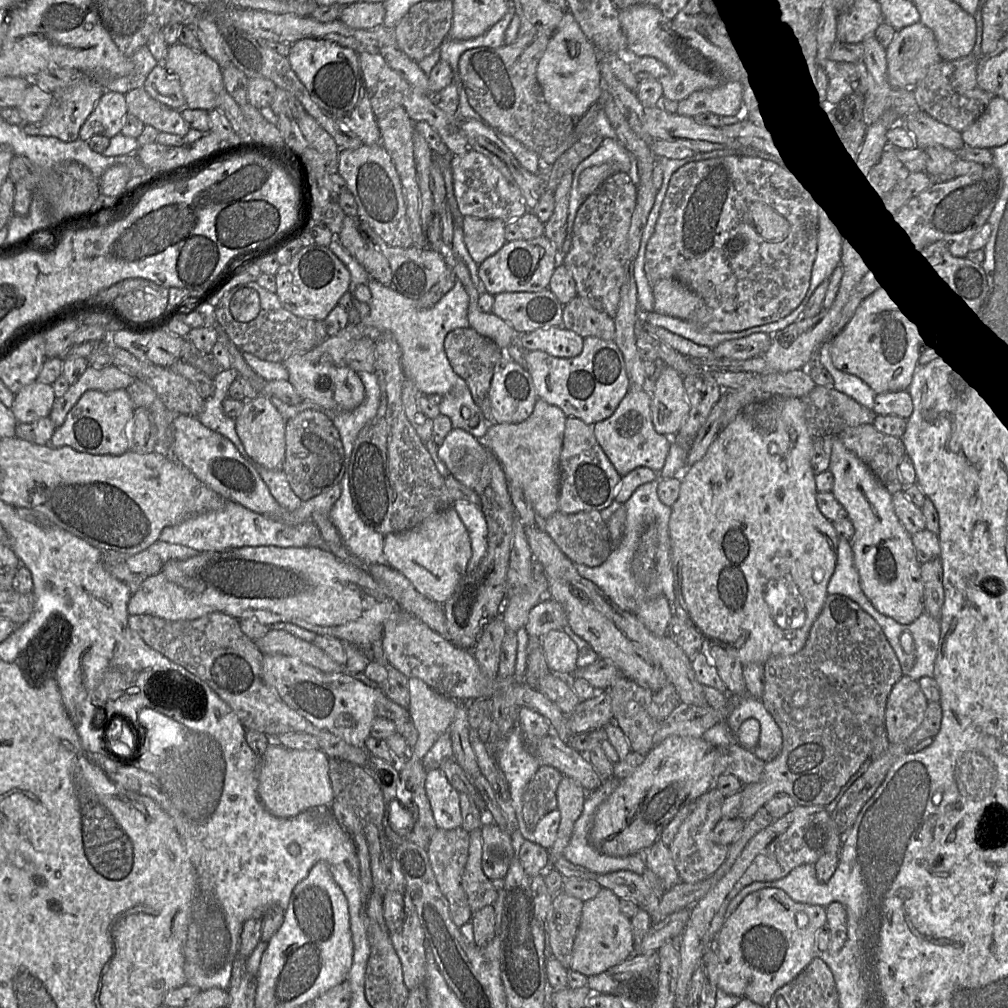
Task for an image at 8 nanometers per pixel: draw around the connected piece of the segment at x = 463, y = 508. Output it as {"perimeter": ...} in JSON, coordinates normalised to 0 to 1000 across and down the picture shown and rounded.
{"perimeter":[[[452,496],[447,501],[460,520],[467,539],[467,553],[462,568],[467,567],[479,554],[483,546],[484,525],[481,513],[473,500],[462,496]]]}

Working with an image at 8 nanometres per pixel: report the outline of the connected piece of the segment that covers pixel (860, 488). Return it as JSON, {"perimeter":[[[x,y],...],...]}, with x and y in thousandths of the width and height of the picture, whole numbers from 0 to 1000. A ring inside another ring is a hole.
{"perimeter":[[[832,433],[825,435],[822,466],[827,473],[825,489],[839,506],[840,513],[848,524],[843,538],[854,584],[871,607],[893,619],[904,619],[917,607],[914,560],[910,555],[904,531],[888,510],[885,491],[863,464],[837,442]]]}

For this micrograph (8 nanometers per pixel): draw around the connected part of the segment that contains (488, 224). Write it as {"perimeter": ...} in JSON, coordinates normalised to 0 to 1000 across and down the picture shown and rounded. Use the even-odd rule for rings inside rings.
{"perimeter":[[[460,214],[460,240],[467,256],[473,262],[480,260],[501,243],[502,222],[497,217]]]}

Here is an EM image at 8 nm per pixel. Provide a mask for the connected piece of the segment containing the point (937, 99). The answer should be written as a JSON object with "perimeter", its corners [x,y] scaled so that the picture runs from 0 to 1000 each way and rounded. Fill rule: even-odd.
{"perimeter":[[[964,54],[947,60],[932,60],[906,87],[912,107],[951,131],[961,126],[987,96],[969,82],[970,61]]]}

